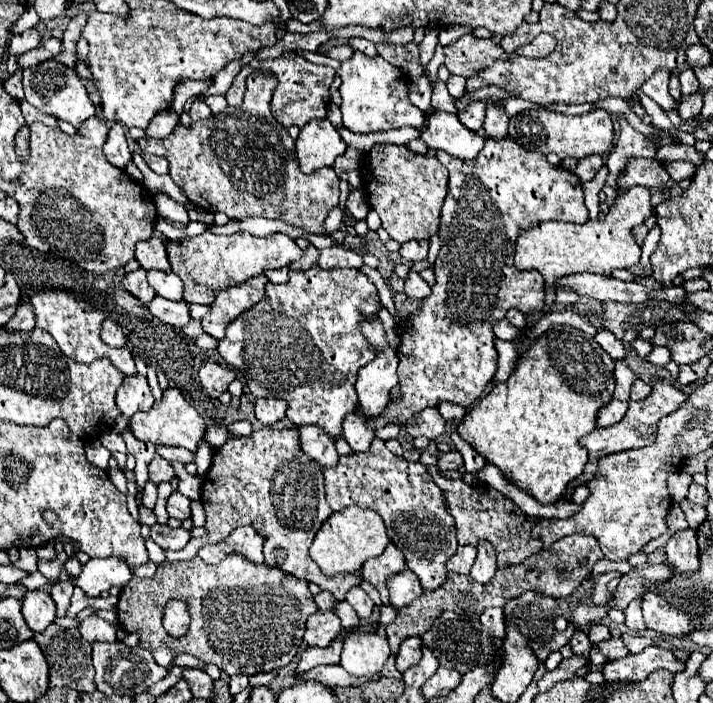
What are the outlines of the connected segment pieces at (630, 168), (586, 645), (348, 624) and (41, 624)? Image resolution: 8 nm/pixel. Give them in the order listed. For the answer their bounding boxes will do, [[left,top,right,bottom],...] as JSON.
[[618,157,668,191],[570,631,592,657],[336,601,360,629],[22,589,56,631]]

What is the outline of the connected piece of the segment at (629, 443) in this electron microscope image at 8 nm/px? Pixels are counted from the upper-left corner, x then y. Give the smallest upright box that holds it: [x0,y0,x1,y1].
[568,379,688,491]

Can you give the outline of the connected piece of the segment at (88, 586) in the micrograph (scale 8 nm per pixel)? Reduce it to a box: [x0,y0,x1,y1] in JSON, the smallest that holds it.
[74,555,132,597]

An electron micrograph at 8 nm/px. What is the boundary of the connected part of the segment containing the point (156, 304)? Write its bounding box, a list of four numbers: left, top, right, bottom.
[148,297,192,327]

